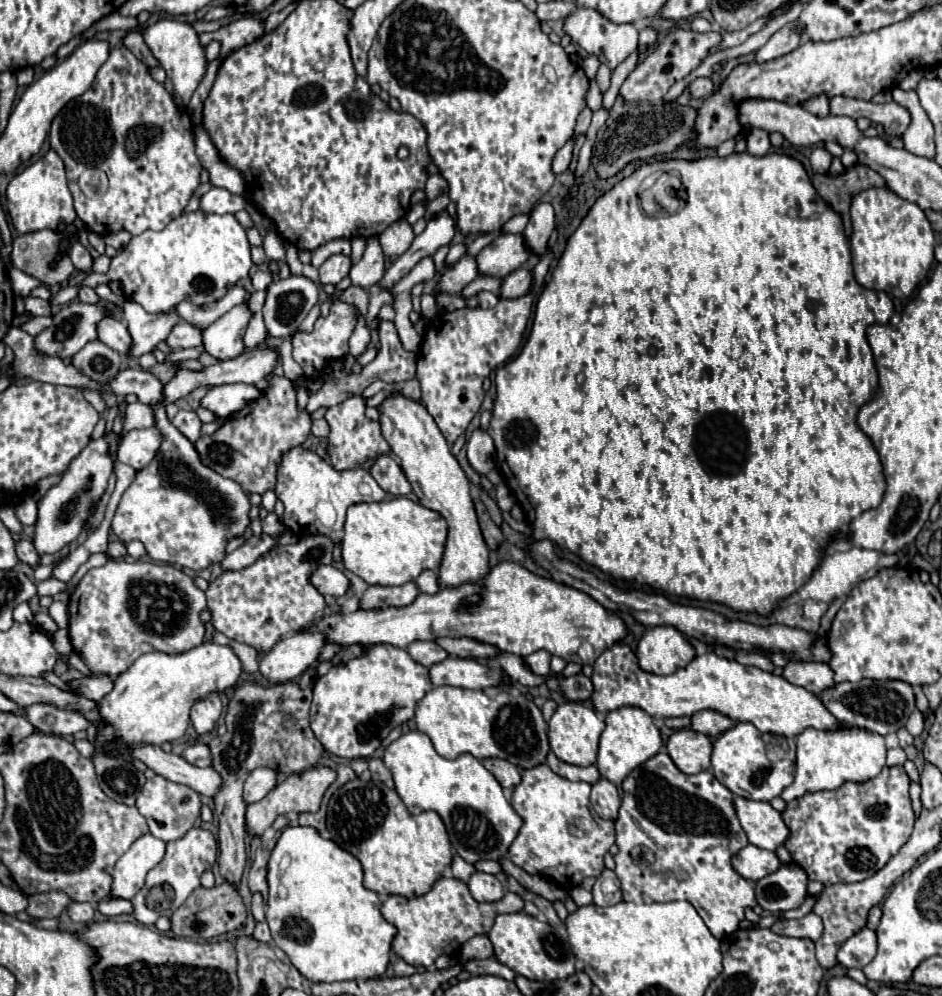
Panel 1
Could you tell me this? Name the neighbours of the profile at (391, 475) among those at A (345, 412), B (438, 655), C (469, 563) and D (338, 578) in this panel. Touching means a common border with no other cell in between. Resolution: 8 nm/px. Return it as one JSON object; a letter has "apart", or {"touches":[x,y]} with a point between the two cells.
{"A":{"touches":[382,454]},"B":"apart","C":{"touches":[404,472]},"D":"apart"}

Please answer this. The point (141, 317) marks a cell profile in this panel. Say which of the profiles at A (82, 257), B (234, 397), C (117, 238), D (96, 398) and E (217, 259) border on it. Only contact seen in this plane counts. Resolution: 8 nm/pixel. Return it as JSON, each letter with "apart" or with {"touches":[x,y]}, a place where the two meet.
{"A":"apart","B":"apart","C":"apart","D":"apart","E":{"touches":[145,308]}}

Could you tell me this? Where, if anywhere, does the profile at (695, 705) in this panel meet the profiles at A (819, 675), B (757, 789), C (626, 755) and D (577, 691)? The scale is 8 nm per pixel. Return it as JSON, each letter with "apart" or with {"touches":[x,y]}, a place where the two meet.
{"A":{"touches":[800,686]},"B":{"touches":[765,731]},"C":{"touches":[635,707]},"D":{"touches":[592,688]}}

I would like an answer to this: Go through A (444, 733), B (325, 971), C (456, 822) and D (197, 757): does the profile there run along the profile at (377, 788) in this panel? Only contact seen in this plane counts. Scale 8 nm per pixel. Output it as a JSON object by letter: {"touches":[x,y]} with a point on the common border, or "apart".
{"A":"apart","B":{"touches":[358,862]},"C":{"touches":[425,810]},"D":"apart"}

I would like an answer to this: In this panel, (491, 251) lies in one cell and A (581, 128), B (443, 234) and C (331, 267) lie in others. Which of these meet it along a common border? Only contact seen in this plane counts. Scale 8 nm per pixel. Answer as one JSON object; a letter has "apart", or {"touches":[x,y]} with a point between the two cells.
{"A":"apart","B":"apart","C":"apart"}

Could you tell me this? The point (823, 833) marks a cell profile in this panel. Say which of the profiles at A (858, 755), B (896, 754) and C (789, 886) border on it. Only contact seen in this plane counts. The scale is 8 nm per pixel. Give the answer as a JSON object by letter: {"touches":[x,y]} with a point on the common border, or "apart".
{"A":{"touches":[838,787]},"B":{"touches":[894,766]},"C":{"touches":[802,868]}}

